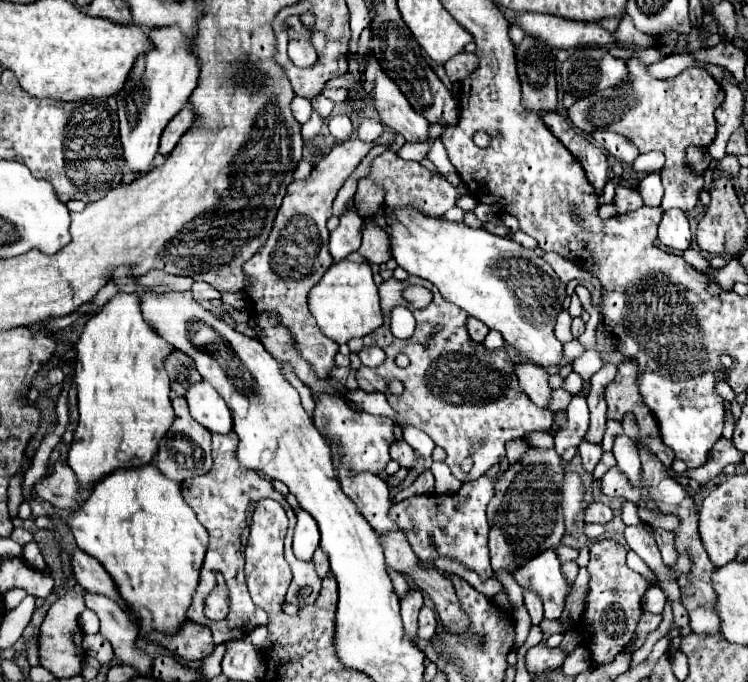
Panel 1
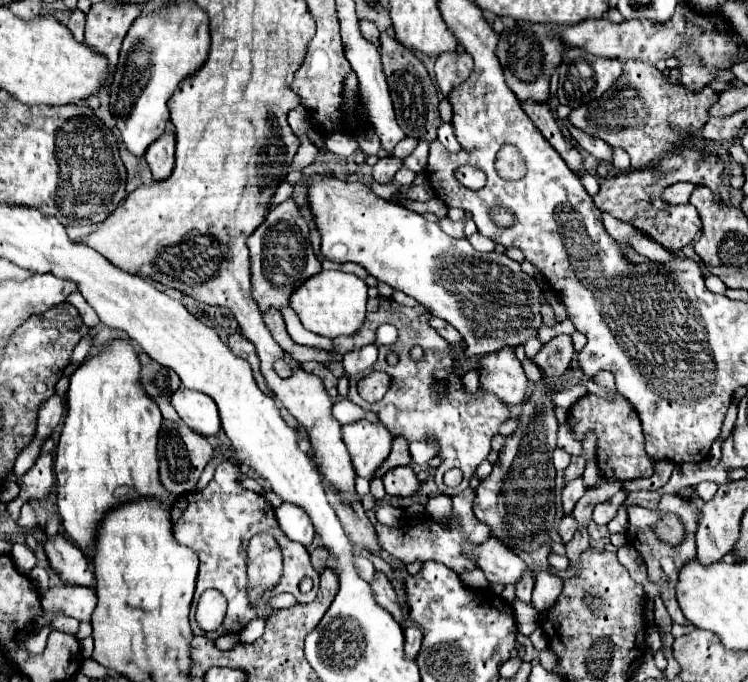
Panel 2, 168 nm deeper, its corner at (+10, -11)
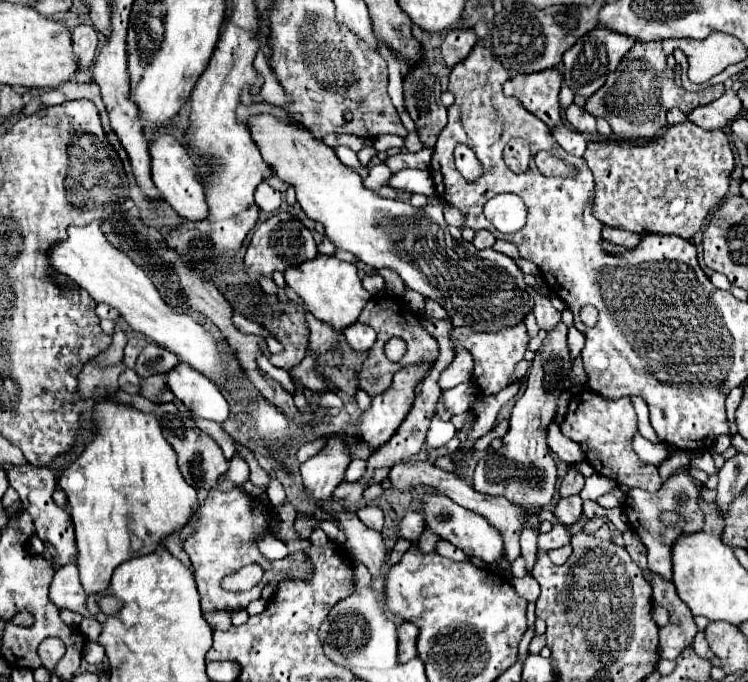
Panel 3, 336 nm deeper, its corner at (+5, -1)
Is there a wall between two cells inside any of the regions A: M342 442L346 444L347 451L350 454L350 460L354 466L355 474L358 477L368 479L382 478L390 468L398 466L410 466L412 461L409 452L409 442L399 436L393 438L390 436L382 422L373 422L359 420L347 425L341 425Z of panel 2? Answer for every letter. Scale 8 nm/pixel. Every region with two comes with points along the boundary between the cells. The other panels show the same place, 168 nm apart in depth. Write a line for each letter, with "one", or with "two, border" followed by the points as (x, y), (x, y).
A: two, border (393, 438), (390, 451), (377, 469), (375, 476)

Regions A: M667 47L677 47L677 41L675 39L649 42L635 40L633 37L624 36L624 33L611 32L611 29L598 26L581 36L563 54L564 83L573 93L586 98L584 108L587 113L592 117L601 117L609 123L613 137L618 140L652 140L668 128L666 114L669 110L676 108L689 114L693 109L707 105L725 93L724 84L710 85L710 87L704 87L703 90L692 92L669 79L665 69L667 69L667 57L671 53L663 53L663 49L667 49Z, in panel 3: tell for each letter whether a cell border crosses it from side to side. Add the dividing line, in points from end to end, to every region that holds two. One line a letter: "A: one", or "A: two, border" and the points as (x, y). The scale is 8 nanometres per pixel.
A: two, border (636, 40), (606, 78), (602, 86), (586, 98)

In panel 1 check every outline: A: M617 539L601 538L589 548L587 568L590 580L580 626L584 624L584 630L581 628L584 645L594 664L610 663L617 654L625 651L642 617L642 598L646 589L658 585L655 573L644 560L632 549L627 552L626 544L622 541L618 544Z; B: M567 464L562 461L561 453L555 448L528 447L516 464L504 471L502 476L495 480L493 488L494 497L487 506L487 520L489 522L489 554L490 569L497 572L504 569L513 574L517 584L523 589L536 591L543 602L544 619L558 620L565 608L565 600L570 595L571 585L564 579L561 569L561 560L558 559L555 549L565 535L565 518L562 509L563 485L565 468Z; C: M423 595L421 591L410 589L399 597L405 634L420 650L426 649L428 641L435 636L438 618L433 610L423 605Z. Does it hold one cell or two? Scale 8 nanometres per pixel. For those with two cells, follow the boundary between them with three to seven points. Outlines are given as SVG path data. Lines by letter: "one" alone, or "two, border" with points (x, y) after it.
A: two, border (627, 552), (626, 564), (632, 569), (637, 570), (649, 586)
B: two, border (554, 549), (548, 548), (540, 551), (525, 561), (513, 575)
C: two, border (423, 605), (418, 613), (416, 633), (420, 638), (429, 640)

